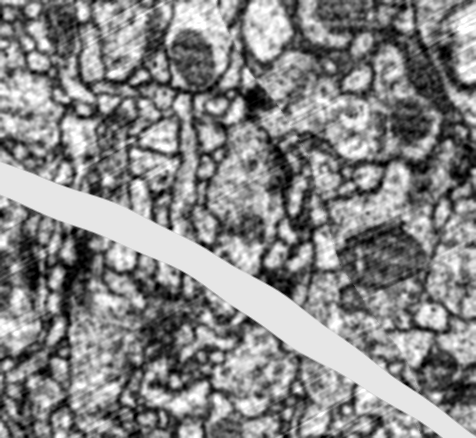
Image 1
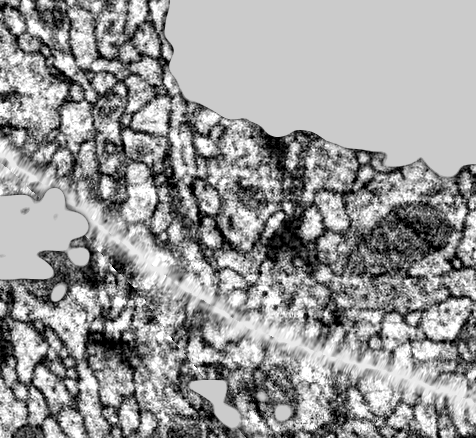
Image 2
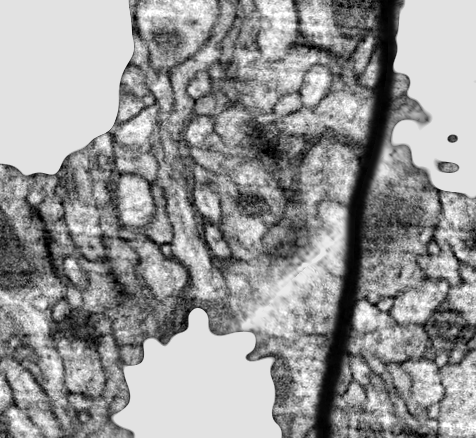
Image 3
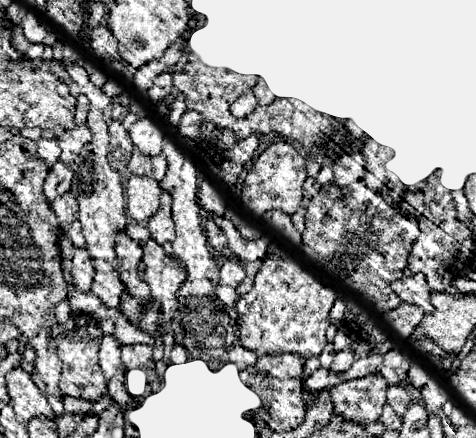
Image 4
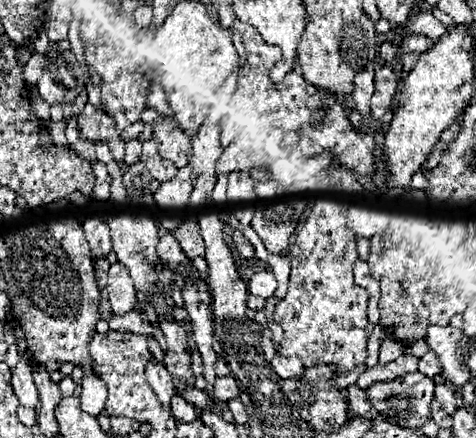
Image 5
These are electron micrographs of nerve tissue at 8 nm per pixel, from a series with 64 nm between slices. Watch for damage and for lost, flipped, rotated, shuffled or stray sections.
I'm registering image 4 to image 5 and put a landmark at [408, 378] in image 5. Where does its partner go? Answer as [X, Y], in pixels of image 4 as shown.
[363, 379]

